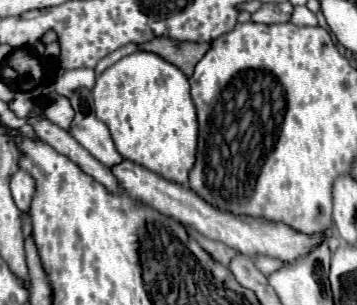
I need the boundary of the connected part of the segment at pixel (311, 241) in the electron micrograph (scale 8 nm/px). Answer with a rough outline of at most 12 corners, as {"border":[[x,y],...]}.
{"border":[[124,159],[122,191],[242,255],[294,261],[322,241],[224,213]]}

